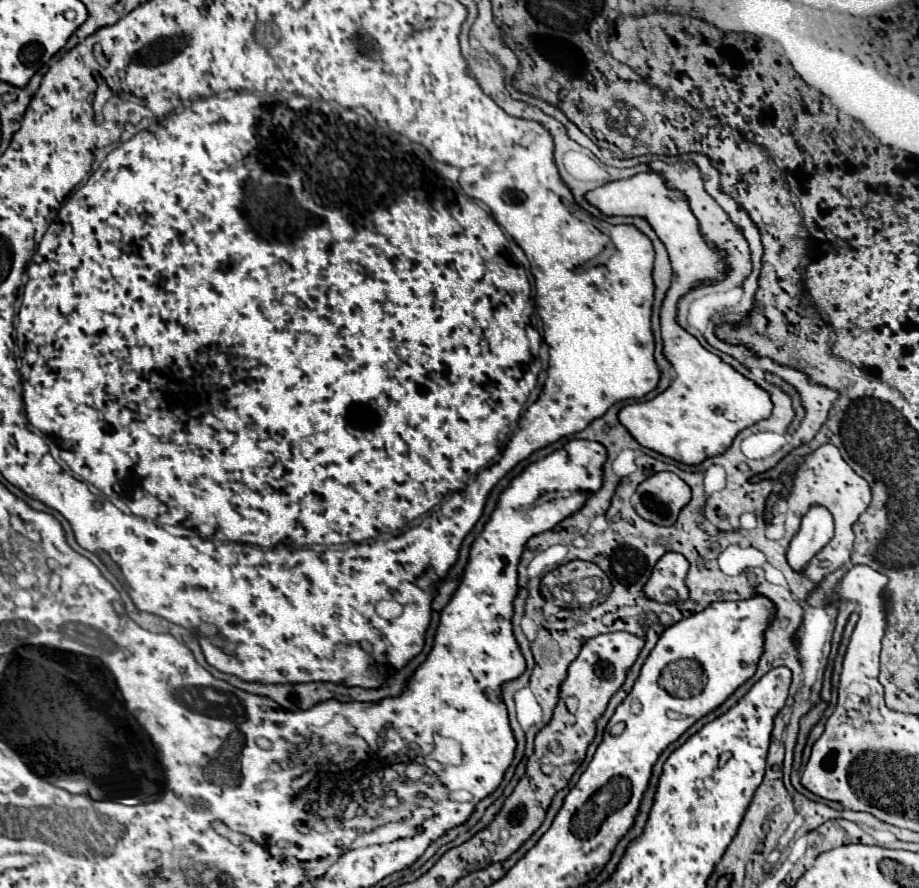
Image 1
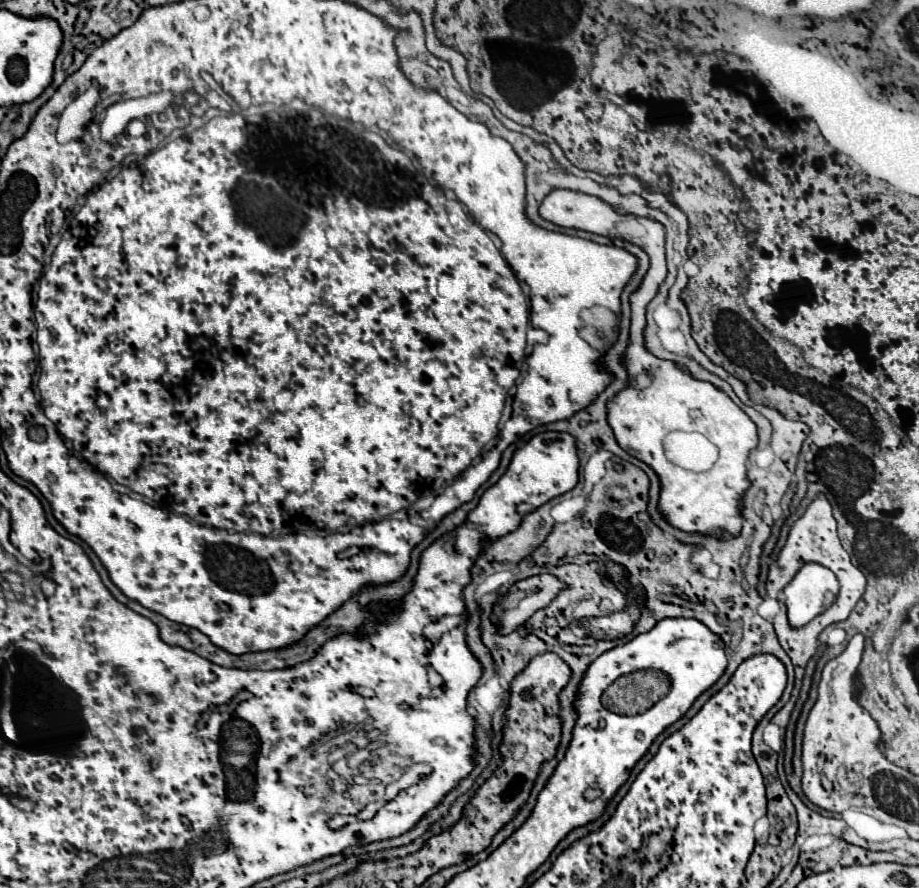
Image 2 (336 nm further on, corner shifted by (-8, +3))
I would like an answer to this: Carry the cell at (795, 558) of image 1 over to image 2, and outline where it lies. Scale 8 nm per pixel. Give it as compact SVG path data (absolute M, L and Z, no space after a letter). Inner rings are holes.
M806 563L784 587L784 595L788 623L798 629L834 603L838 595L838 579L830 569L818 563Z

